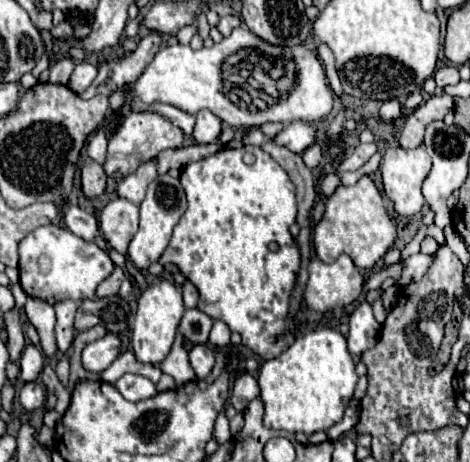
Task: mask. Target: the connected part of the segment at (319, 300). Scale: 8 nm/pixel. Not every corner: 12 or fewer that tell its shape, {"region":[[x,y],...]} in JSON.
{"region":[[346,254],[308,266],[304,302],[322,314],[352,304],[364,276]]}

